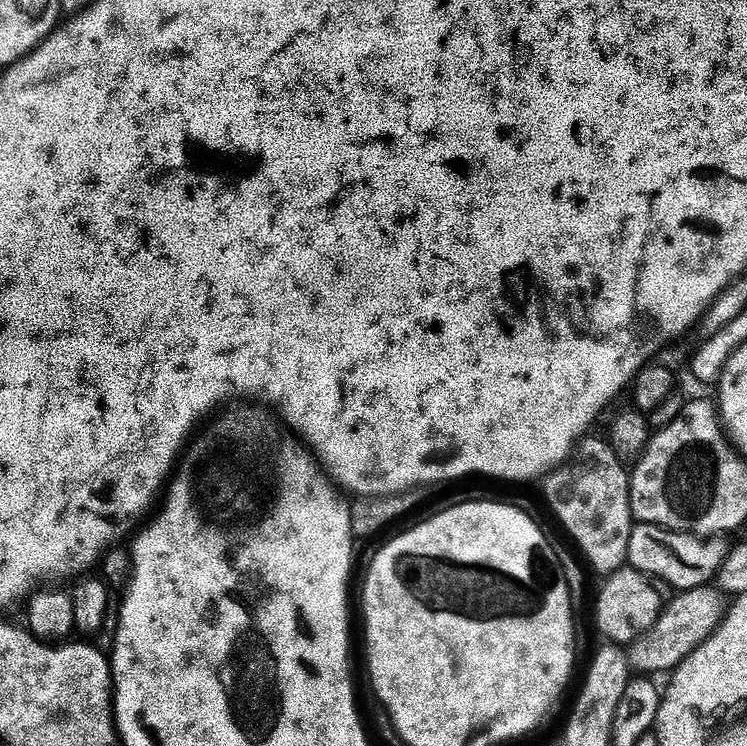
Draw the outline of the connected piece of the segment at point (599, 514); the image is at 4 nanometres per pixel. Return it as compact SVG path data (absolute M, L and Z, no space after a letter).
M585 435L579 441L578 447L573 451L571 457L565 460L559 468L552 469L542 480L544 496L548 499L553 514L560 519L561 526L571 535L570 540L573 545L582 542L583 546L586 536L602 532L604 526L626 526L626 532L632 532L634 527L629 469L626 467L625 461L620 459L619 454L610 447L607 439L599 440L598 437L592 435Z

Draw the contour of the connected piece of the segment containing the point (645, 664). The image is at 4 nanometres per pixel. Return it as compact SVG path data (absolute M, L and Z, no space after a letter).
M708 586L695 588L692 591L681 592L674 598L665 605L655 626L629 647L629 667L639 675L656 676L654 674L675 671L682 661L720 627L724 617L724 606L721 606L718 600L719 593L715 589Z

